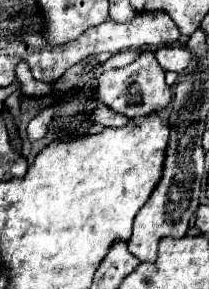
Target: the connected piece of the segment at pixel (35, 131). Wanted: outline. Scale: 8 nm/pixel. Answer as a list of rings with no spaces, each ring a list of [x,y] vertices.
[[[47,108],[29,122],[27,134],[31,142],[35,142],[45,136],[52,118],[54,118],[54,108]]]

